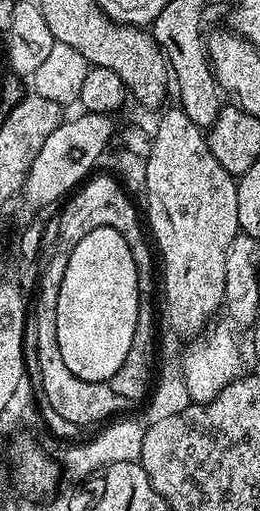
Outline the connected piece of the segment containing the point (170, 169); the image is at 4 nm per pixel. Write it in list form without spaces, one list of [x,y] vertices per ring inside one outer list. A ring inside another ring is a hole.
[[[173,107],[168,110],[159,119],[158,130],[154,129],[152,134],[151,153],[146,157],[144,217],[160,258],[160,293],[166,296],[166,317],[180,336],[193,339],[207,328],[206,320],[224,305],[224,259],[228,259],[228,247],[240,231],[238,183],[235,174],[224,171],[216,161],[216,155],[212,155],[204,129],[192,123],[183,109]]]

